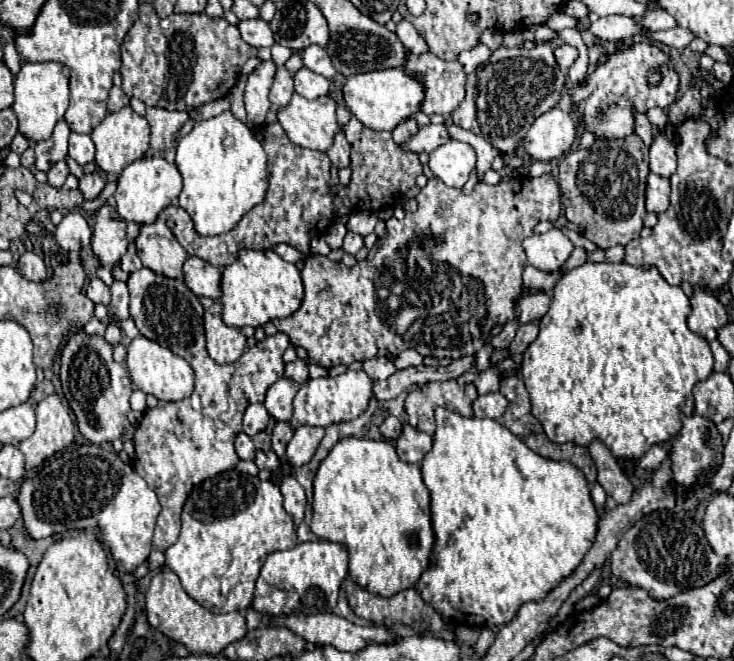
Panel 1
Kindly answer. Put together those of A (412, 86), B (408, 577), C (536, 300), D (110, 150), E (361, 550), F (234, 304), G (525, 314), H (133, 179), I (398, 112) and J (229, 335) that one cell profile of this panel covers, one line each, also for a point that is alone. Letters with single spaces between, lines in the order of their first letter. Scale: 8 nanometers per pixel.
A I
B E
C G
D
F
H
J

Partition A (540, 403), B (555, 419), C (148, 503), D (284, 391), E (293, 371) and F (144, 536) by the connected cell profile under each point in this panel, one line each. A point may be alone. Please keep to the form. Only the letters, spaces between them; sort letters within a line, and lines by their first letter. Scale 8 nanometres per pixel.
A B
C F
D
E

